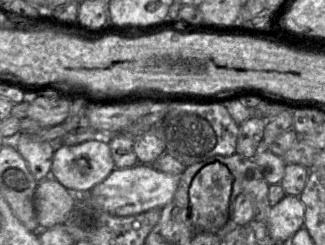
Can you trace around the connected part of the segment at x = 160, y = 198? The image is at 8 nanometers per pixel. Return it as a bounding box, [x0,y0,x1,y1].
[90,164,180,216]

